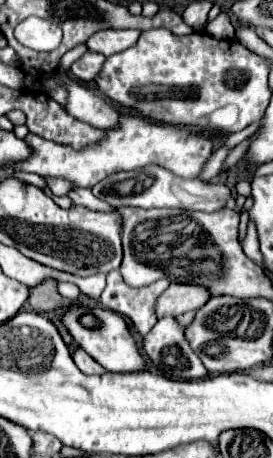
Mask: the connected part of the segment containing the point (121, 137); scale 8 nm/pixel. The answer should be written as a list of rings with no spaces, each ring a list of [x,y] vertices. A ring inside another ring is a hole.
[[[126,112],[120,114],[118,126],[114,126],[112,130],[104,130],[102,140],[90,146],[84,146],[80,150],[74,150],[72,146],[56,144],[36,134],[28,134],[24,140],[32,146],[34,154],[28,160],[16,162],[16,170],[34,172],[44,178],[64,178],[74,188],[92,188],[94,184],[102,182],[104,178],[116,172],[138,170],[148,164],[158,164],[180,178],[194,180],[194,178],[200,178],[214,150],[214,144],[210,138],[198,132],[192,132],[186,126],[152,122],[150,118],[144,118],[142,114],[126,114]]]

